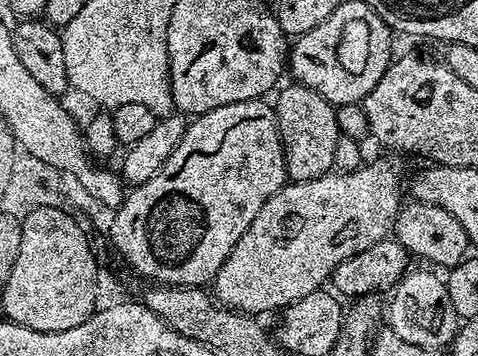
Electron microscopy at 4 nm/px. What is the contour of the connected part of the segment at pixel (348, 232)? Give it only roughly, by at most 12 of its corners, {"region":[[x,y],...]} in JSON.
{"region":[[399,156],[285,183],[214,278],[275,314],[385,240]]}

